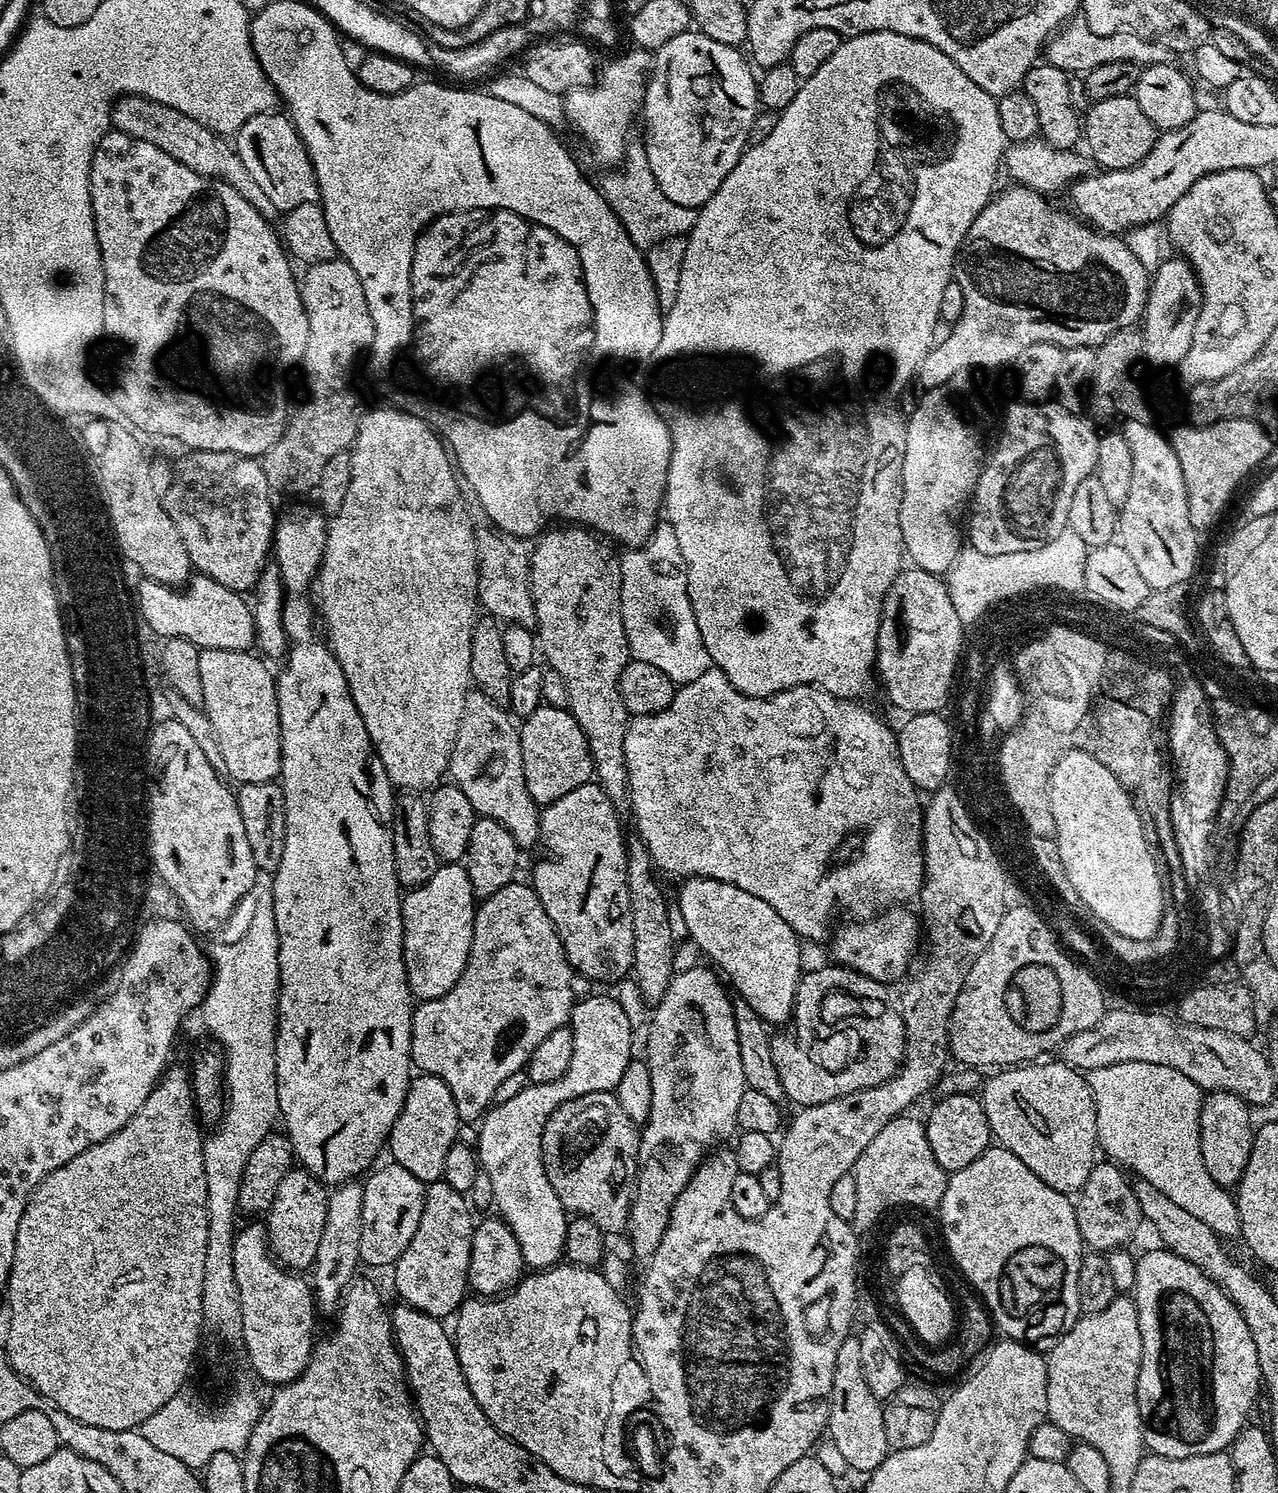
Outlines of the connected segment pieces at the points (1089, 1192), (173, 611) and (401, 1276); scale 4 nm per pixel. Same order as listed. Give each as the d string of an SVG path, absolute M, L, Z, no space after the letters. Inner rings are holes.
M1097 1163L1074 1200L1080 1237L1091 1251L1101 1254L1112 1254L1115 1248L1122 1247L1142 1225L1133 1181L1128 1180L1129 1173L1119 1163L1107 1163Z
M193 575L175 590L155 580L152 584L144 584L140 591L139 617L160 638L186 638L201 650L248 650L253 647L252 639L255 641L258 633L253 609L244 599L241 593L222 586L222 582L214 582L209 576Z
M436 1180L424 1190L422 1219L410 1246L396 1259L396 1292L410 1308L437 1318L451 1317L466 1299L474 1219L465 1193L447 1182Z

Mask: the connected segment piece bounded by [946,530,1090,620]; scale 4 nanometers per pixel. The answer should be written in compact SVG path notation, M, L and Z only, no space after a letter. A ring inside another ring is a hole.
M1072 531L1059 532L1053 540L1047 540L1034 550L1022 550L1018 554L982 554L971 546L961 547L956 560L946 573L946 583L958 618L972 620L979 616L985 605L1001 596L1011 595L1038 584L1064 584L1063 590L1075 592L1076 585L1084 584L1086 558L1090 551Z

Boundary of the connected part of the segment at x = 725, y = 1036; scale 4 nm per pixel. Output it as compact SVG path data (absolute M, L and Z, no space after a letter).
M711 967L708 968L677 971L668 984L666 994L655 1005L653 1012L656 1013L648 1028L646 1059L652 1101L650 1114L642 1128L644 1133L640 1136L640 1181L636 1184L636 1201L632 1204L632 1252L643 1258L652 1257L654 1250L658 1250L658 1242L662 1242L662 1234L668 1225L668 1214L700 1161L717 1146L723 1145L728 1135L731 1137L737 1131L738 1102L746 1087L742 1057L738 1054L738 1030L734 1026L729 993L721 977Z

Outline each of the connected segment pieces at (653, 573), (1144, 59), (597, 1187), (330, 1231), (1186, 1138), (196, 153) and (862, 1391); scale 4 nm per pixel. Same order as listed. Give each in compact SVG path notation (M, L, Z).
M657 523L644 544L627 549L620 561L620 614L626 630L628 651L650 666L658 666L673 684L689 684L713 667L706 642L698 630L694 608L688 593L686 562L674 535L674 526Z
M1073 18L1048 41L1046 45L1047 63L1058 66L1069 74L1086 74L1098 66L1106 66L1106 62L1130 62L1137 66L1147 66L1149 64L1169 63L1170 53L1166 46L1162 46L1153 40L1140 38L1138 34L1094 34L1090 26L1083 18Z
M615 1091L582 1094L582 1098L574 1098L558 1106L558 1110L550 1114L542 1134L542 1162L546 1178L550 1178L550 1186L554 1186L554 1194L558 1194L562 1206L569 1213L593 1220L601 1226L607 1225L608 1212L612 1216L620 1212L619 1206L612 1204L612 1184L608 1181L608 1175L612 1172L612 1159L616 1156L616 1120L620 1119Z
M349 1182L333 1187L328 1193L326 1226L322 1226L322 1238L318 1241L316 1262L310 1269L312 1298L321 1313L335 1313L339 1309L340 1301L344 1299L344 1291L357 1275L356 1268L358 1269L360 1264L362 1242L363 1193L364 1186L360 1182Z
M1118 1062L1114 1066L1102 1066L1098 1070L1087 1073L1086 1079L1092 1097L1096 1103L1096 1139L1099 1147L1109 1152L1113 1161L1127 1166L1139 1179L1153 1183L1158 1190L1172 1180L1172 1172L1180 1176L1180 1203L1184 1204L1184 1196L1188 1196L1188 1180L1184 1180L1184 1172L1188 1172L1188 1164L1192 1164L1192 1152L1196 1151L1196 1140L1200 1137L1200 1117L1196 1114L1196 1093L1202 1090L1186 1077L1178 1074L1178 1070L1170 1070L1170 1066L1154 1066L1154 1062Z
M122 96L112 106L111 127L130 138L138 138L142 142L150 142L150 146L158 146L162 154L182 162L182 166L190 166L200 176L221 180L229 184L250 206L257 208L263 216L269 218L277 215L274 202L262 194L258 182L250 178L250 170L242 166L242 158L235 147L219 132L211 132L202 122L182 114L182 110L174 110L174 106L166 106L162 102L154 102L145 96Z
M850 1334L831 1357L832 1382L828 1396L828 1432L827 1439L838 1446L842 1458L846 1458L849 1469L854 1473L871 1474L889 1454L886 1442L886 1422L884 1405L870 1391L866 1382L866 1373L862 1370L862 1342L859 1335Z

